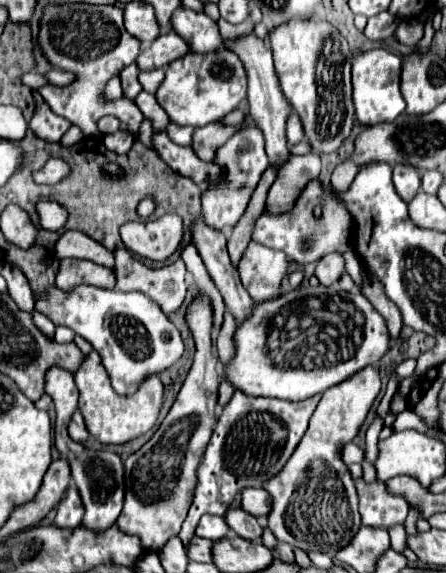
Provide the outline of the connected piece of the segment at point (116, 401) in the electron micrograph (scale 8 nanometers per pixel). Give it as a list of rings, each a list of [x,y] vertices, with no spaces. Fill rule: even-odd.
[[[92,350],[90,354],[84,354],[82,364],[76,372],[76,386],[80,390],[78,410],[84,416],[86,430],[90,432],[92,438],[96,438],[102,444],[124,444],[136,436],[146,434],[158,418],[158,410],[162,404],[162,390],[164,390],[158,376],[148,376],[138,386],[138,392],[134,392],[134,396],[116,394],[110,386],[108,374],[106,374],[96,350]]]

